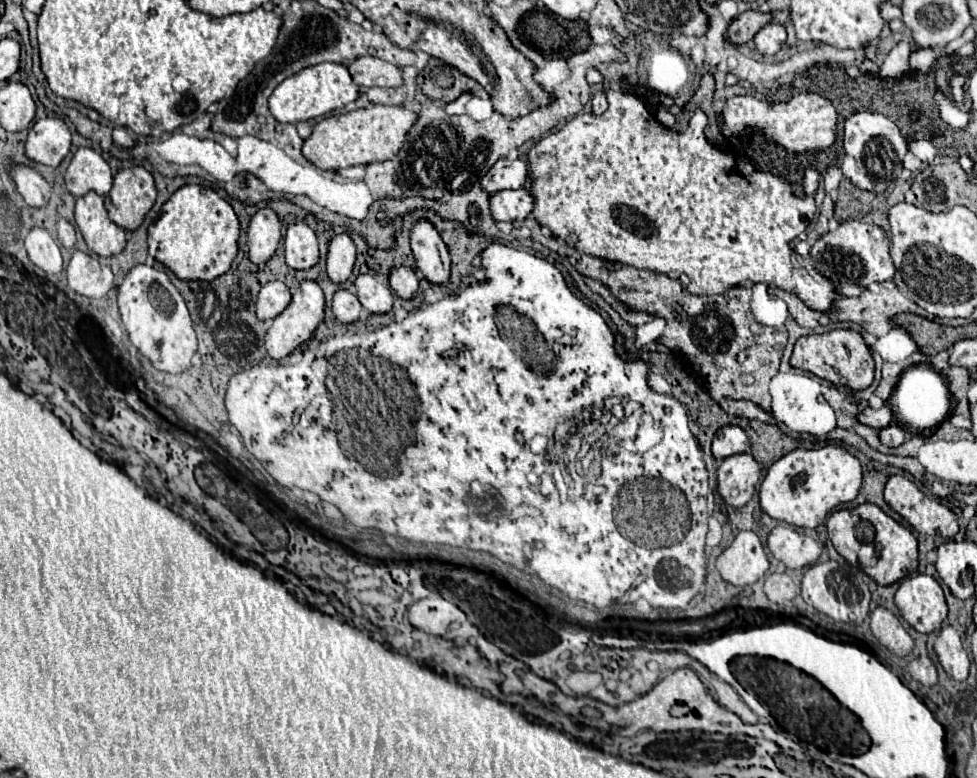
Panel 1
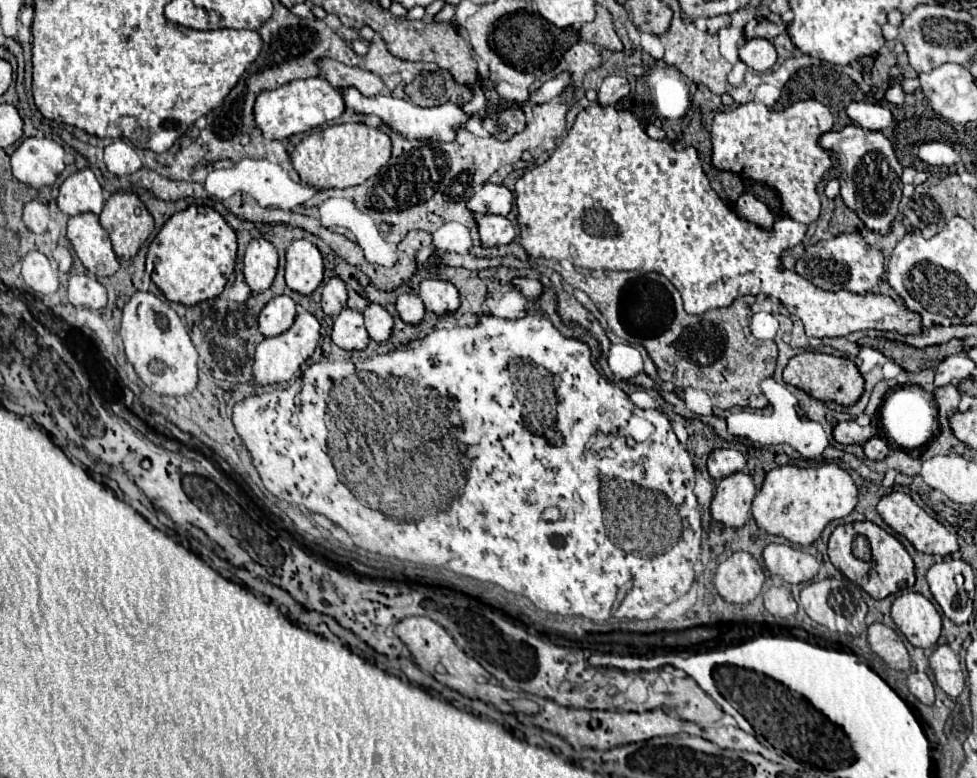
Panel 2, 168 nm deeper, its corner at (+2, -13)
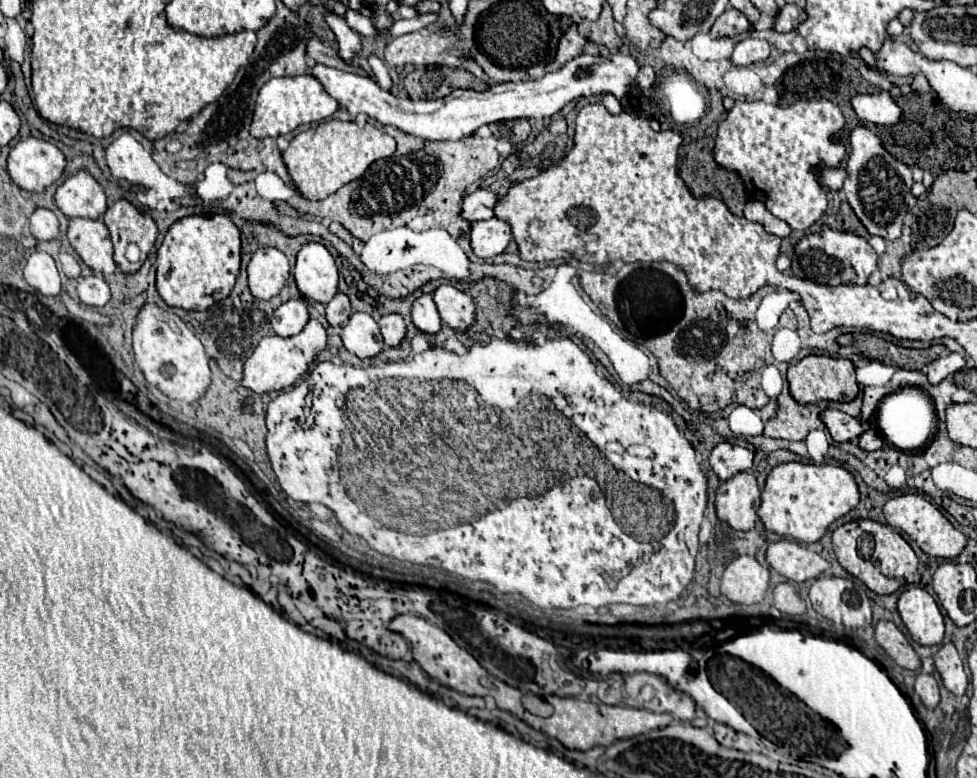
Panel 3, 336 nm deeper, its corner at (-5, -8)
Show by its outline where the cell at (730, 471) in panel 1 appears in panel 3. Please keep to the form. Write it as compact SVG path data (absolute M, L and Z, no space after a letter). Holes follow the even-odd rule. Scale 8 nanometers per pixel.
M739 472L717 488L717 518L735 530L751 530L761 504L759 484L751 472Z

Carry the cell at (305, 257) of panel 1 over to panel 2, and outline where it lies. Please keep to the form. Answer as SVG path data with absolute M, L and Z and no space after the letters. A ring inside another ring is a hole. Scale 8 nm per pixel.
M306 239L294 241L286 251L286 283L300 295L310 295L324 279L322 255Z

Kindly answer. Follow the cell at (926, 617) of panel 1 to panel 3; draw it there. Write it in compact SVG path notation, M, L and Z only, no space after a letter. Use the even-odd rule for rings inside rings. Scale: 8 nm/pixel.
M923 588L905 590L899 596L899 614L917 644L941 644L945 634L943 614L933 596Z

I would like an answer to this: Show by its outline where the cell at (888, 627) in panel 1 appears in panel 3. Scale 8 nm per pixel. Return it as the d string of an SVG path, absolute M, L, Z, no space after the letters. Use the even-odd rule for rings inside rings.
M879 620L875 626L875 640L901 668L907 668L907 670L921 668L919 656L915 654L909 640L903 636L903 632L893 622Z

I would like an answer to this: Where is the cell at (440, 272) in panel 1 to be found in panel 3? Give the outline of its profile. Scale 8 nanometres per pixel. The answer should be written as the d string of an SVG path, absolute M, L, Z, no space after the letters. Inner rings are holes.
M441 284L433 292L433 300L437 304L437 310L439 310L443 324L463 332L467 326L471 326L475 322L475 318L473 318L473 312L475 312L473 298L467 296L461 290L457 290L455 286Z

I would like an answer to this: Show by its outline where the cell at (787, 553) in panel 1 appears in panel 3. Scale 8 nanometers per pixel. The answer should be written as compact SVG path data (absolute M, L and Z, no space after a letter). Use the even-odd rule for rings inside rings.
M777 540L767 548L767 562L779 574L793 582L817 578L827 570L827 562L813 550L793 540Z

